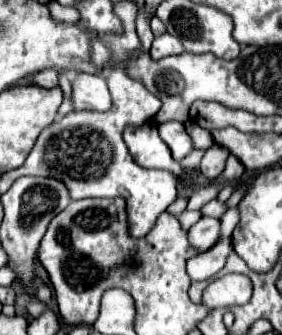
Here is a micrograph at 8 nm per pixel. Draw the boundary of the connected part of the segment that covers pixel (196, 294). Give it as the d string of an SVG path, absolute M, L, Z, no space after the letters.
M210 280L192 282L192 284L190 284L190 290L188 290L190 300L192 300L192 302L196 302L196 304L200 304L200 302L202 302L202 292L204 292L204 288L206 288L208 284L210 284Z

